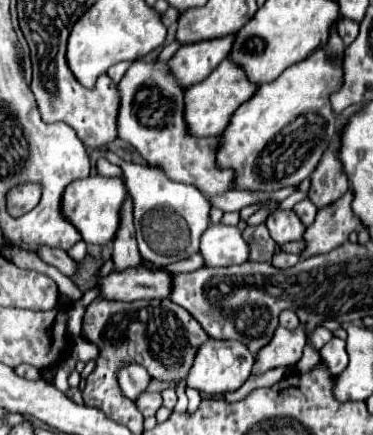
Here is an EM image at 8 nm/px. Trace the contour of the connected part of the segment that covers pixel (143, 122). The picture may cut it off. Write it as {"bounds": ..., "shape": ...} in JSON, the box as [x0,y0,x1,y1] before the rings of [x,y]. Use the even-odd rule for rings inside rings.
{"bounds":[117,62,233,198],"shape":[[[133,62],[123,80],[117,84],[117,90],[119,138],[133,144],[149,166],[159,166],[163,174],[175,182],[197,186],[207,198],[231,190],[233,172],[219,170],[215,166],[217,138],[187,136],[183,124],[183,90],[175,84],[165,62]]]}

